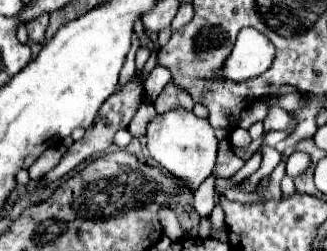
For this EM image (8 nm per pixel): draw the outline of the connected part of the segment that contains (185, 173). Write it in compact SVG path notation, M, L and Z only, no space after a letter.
M173 109L165 115L157 115L147 127L147 149L151 157L169 173L179 177L191 193L195 193L195 189L213 173L217 145L219 141L209 119L199 119L193 115L193 111Z

